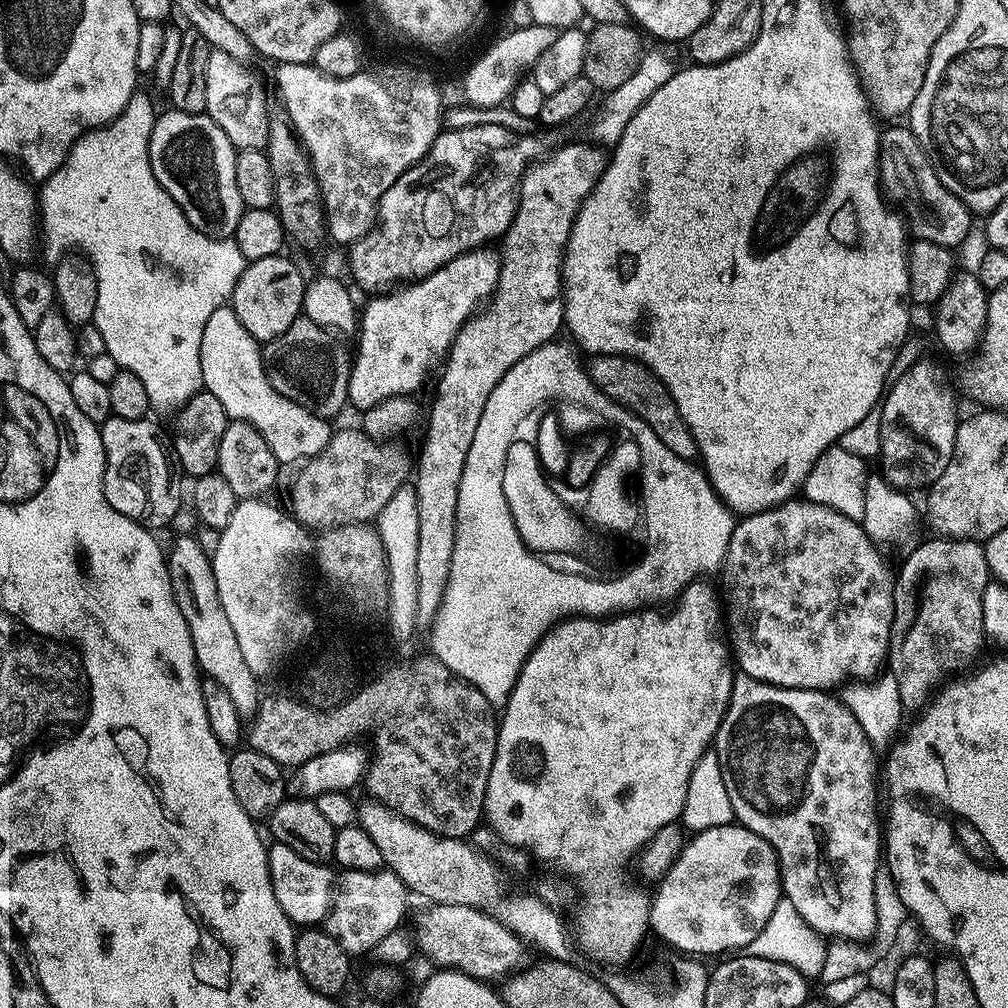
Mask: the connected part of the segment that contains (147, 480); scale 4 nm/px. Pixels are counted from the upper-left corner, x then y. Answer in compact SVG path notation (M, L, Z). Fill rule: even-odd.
M109 416L103 424L99 425L102 446L104 447L104 493L106 502L118 510L118 514L126 514L143 528L157 530L164 528L176 516L176 496L168 485L168 460L170 464L170 448L164 445L160 437L160 428L151 424L151 419L127 420L117 416Z

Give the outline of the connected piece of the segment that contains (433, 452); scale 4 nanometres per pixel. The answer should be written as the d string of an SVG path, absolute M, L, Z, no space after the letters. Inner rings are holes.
M591 143L585 144L568 144L565 148L560 148L553 154L549 160L543 158L537 159L529 168L524 171L524 176L520 180L520 187L518 189L518 199L516 202L516 213L510 222L508 231L502 237L502 243L498 248L499 257L499 272L497 274L496 289L492 293L490 299L487 301L486 307L488 309L477 311L475 314L468 317L468 321L460 328L460 333L457 334L455 340L452 342L452 347L446 352L446 359L448 358L448 365L444 368L444 373L440 376L440 382L436 386L436 397L432 400L432 409L428 412L428 429L424 432L424 445L420 448L420 457L417 455L414 460L414 485L416 487L418 498L419 518L421 518L418 527L418 615L422 618L432 618L436 615L439 608L440 600L443 598L443 592L446 590L447 579L450 578L450 564L451 558L454 555L454 538L456 537L456 515L458 514L458 486L462 482L462 470L466 466L466 454L470 454L470 442L474 442L474 433L478 430L478 421L482 418L482 410L486 410L486 402L490 398L490 394L494 390L494 386L498 386L498 382L502 382L502 378L510 371L514 365L519 364L528 359L532 352L537 352L539 348L543 348L545 344L555 341L556 331L559 328L565 327L564 322L564 286L562 283L562 269L564 266L564 248L568 244L568 235L572 229L572 224L576 221L576 215L580 209L580 205L584 203L584 199L592 192L592 188L600 181L600 175L604 172L604 165L606 163L606 156L604 156L599 147L593 146Z

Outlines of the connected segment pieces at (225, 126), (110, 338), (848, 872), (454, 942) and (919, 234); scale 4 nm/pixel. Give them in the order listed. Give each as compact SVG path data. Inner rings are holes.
M215 50L206 62L206 115L224 131L237 150L263 149L268 143L268 96L263 82L247 66L245 61Z
M137 90L132 93L130 102L126 102L122 114L118 114L103 128L93 128L91 132L85 132L72 145L72 149L68 151L68 157L62 162L62 166L58 166L58 170L54 170L54 174L49 180L43 181L41 188L44 189L41 190L40 188L38 192L38 220L42 225L42 236L48 239L50 247L60 248L63 244L77 244L80 247L77 249L80 249L83 255L92 261L92 269L96 271L96 281L100 291L94 317L94 329L96 328L101 342L104 343L101 344L103 351L112 355L117 366L130 370L134 374L138 374L138 378L142 378L142 386L146 386L146 394L150 394L150 402L155 411L173 411L172 413L175 413L183 408L191 396L201 391L200 347L202 346L202 330L206 330L206 322L209 320L210 314L214 314L214 310L225 307L231 301L232 291L234 286L238 286L238 278L244 273L246 261L242 250L238 250L235 239L207 236L198 231L186 218L186 214L182 214L178 202L174 202L174 198L170 198L170 194L166 194L166 190L160 185L158 178L154 178L148 147L150 146L150 134L156 125L157 115L158 108L152 105L151 98L143 90Z
M740 674L732 681L732 693L726 714L716 731L714 751L721 764L722 779L726 793L730 796L730 806L739 823L754 834L766 838L780 859L780 886L783 895L794 902L794 908L816 932L825 938L868 938L876 929L875 888L878 879L876 871L882 862L882 820L876 817L876 759L871 742L859 724L855 714L844 701L818 688L783 688L777 684L767 684Z
M429 903L428 908L424 908L416 916L416 934L414 932L414 944L420 952L429 960L436 964L440 970L455 970L464 972L468 976L473 976L476 980L494 982L492 980L504 978L517 967L520 960L521 941L506 929L495 915L487 916L487 911L471 908L470 906L454 906L453 904Z
M892 128L881 135L878 167L883 195L889 201L904 200L902 216L907 231L915 239L934 242L953 250L959 249L959 244L967 238L968 231L972 228L974 214L957 196L950 194L946 186L942 186L934 166L928 161L928 156L916 141L911 128Z

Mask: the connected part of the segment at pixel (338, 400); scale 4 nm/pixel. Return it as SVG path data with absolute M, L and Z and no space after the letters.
M301 314L292 323L290 330L286 330L277 340L265 343L262 348L264 368L278 394L325 418L338 415L348 404L348 379L352 360L350 352L335 338L329 329L318 326L308 316Z

